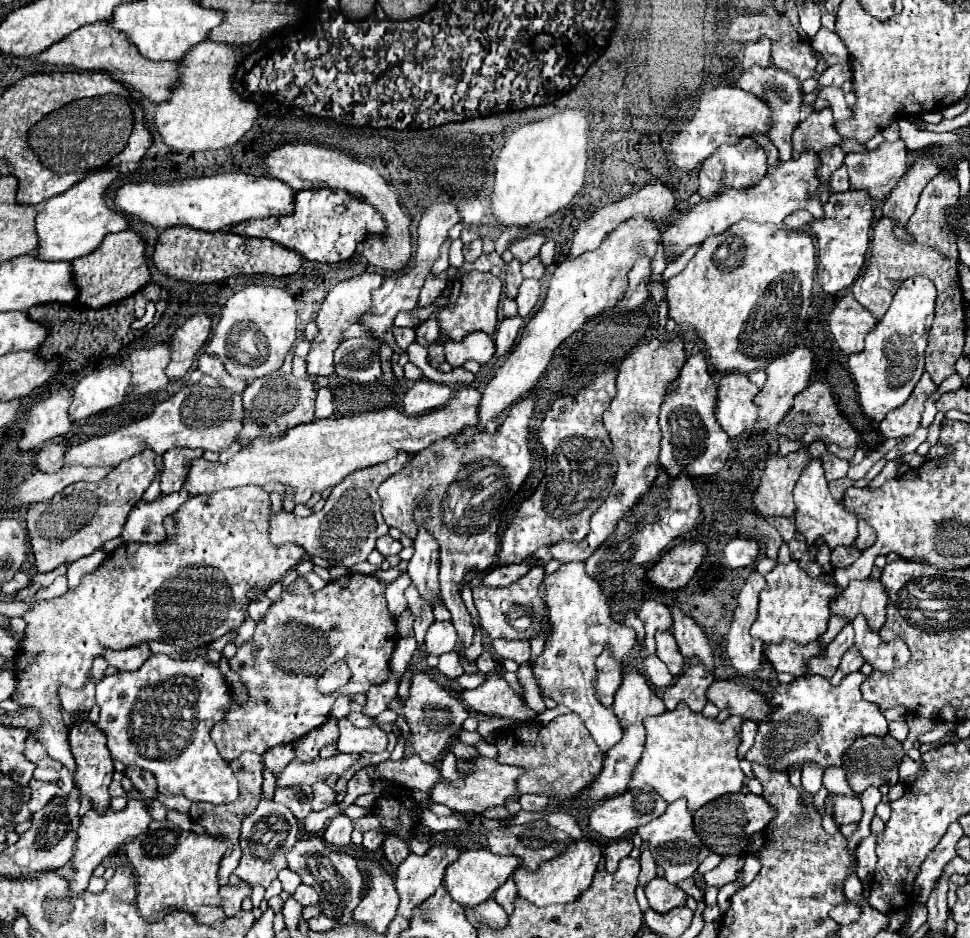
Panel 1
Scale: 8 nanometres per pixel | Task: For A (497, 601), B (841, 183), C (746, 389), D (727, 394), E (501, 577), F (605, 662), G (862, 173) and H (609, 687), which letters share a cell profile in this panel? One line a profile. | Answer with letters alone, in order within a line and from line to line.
A
B
C D
E
F H
G

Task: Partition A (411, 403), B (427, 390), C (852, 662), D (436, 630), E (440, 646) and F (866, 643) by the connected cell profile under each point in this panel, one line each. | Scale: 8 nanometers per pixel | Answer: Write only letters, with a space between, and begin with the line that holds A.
A B
C
D E
F

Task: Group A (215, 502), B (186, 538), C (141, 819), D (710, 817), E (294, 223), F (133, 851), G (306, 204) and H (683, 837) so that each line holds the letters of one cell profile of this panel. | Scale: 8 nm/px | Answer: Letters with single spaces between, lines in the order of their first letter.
A B
C
D
E G
F
H

